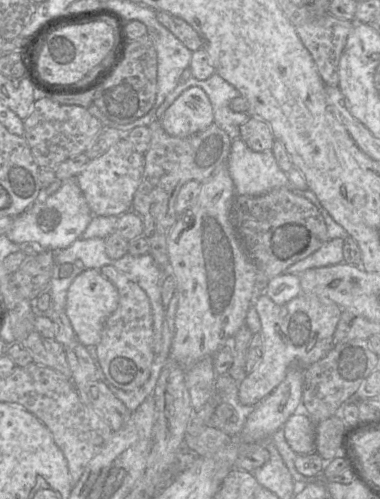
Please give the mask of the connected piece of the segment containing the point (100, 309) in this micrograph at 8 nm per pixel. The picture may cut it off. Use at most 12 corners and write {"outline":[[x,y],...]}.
{"outline":[[99,269],[78,275],[65,313],[77,340],[97,346],[119,293]]}

